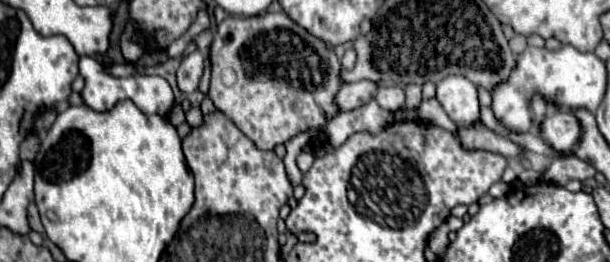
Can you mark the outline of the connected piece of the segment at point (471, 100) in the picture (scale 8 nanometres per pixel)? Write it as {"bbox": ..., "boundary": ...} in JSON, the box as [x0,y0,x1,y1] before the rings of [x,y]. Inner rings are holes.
{"bbox":[437,78,479,126],"boundary":[[[443,78],[437,84],[437,100],[459,126],[473,126],[479,122],[479,92],[467,78]]]}

